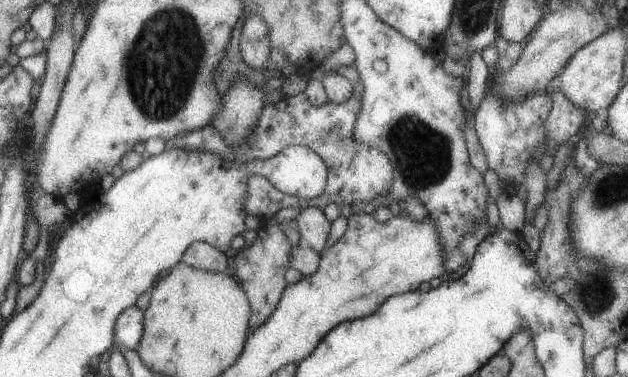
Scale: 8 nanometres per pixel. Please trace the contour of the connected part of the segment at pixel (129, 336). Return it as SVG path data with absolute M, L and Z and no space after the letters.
M134 305L125 308L119 315L115 324L116 344L129 349L137 350L143 337L145 311Z

